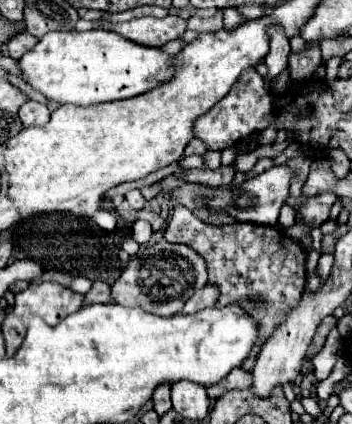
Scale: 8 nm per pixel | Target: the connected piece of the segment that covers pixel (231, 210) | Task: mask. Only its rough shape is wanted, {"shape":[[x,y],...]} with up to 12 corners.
{"shape":[[274,165],[202,197],[236,221],[274,225],[296,171]]}

